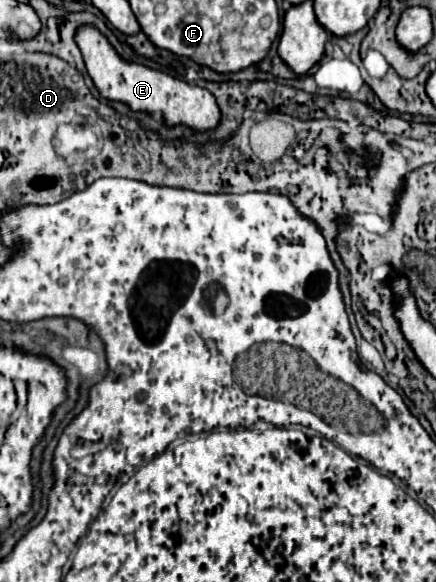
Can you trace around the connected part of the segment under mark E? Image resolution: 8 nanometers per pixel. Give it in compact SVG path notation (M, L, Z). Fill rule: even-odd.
M82 26L76 34L76 42L78 42L78 48L82 50L86 70L88 70L88 74L90 74L90 78L92 78L92 82L98 88L102 98L122 102L132 112L152 114L152 112L160 110L162 118L168 126L186 124L192 130L218 128L222 114L220 114L220 108L216 104L216 98L208 90L204 90L196 84L186 84L186 82L172 78L160 70L152 70L148 66L122 60L116 54L116 50L110 46L110 42L94 26Z

